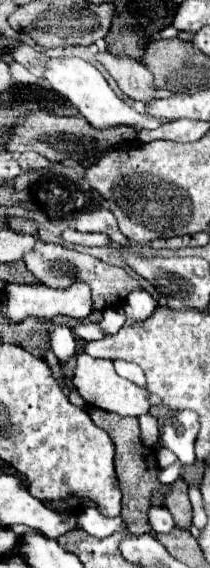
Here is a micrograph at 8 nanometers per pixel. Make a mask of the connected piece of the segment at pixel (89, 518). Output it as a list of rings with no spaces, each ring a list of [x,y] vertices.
[[[86,508],[80,516],[78,516],[78,524],[76,528],[96,536],[96,538],[104,538],[114,534],[120,528],[122,520],[120,518],[106,518],[102,516],[96,508]]]

